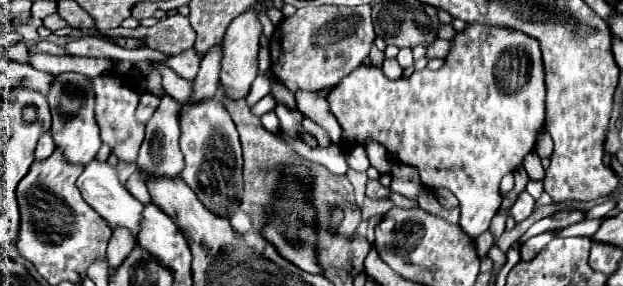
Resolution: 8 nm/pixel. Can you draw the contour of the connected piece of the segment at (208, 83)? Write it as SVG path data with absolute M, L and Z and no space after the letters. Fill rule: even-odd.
M216 45L216 49L212 49L202 61L200 61L200 69L198 75L194 77L194 85L192 85L192 97L186 103L200 103L200 101L208 101L216 95L218 89L218 69L220 69L220 45Z

